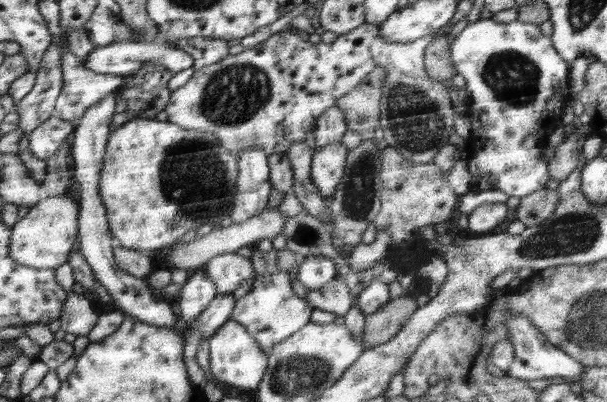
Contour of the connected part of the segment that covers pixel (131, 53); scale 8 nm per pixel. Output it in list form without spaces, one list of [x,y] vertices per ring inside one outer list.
[[[160,40],[151,42],[127,41],[111,43],[107,46],[95,47],[94,51],[86,58],[84,65],[97,74],[123,74],[137,73],[146,62],[158,62],[174,74],[194,67],[195,58],[180,48],[173,47]]]

